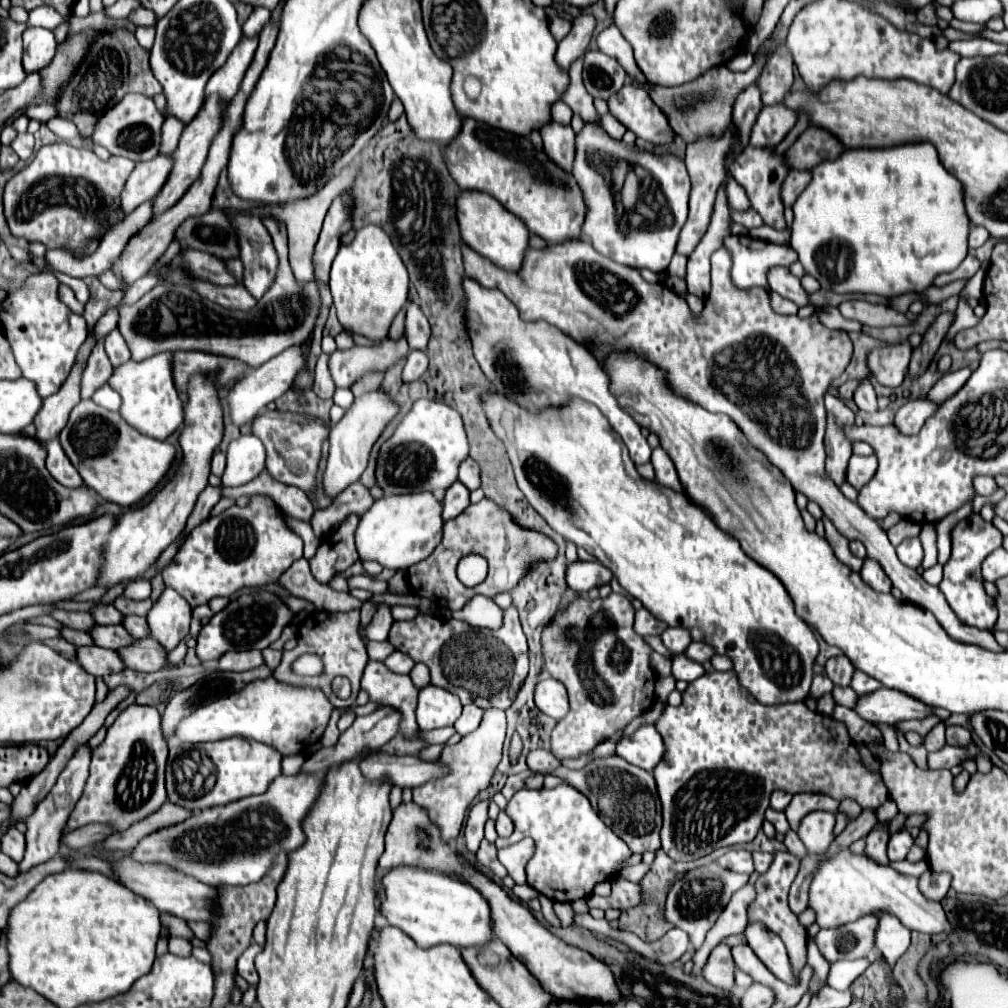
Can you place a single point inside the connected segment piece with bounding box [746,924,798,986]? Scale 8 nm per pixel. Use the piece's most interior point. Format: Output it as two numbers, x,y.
768,947

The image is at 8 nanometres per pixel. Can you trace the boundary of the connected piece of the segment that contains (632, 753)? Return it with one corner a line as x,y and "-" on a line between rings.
652,724
640,726
636,732
620,738
616,746
616,754
638,768
652,772
664,754
662,736

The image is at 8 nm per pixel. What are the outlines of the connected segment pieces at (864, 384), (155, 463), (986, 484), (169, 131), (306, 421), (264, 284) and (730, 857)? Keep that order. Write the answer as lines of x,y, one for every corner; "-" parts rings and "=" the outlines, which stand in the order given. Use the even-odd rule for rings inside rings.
868,376
858,380
858,386
854,390
854,402
860,410
876,412
876,392
874,392
874,386
=
84,400
72,410
58,440
86,486
120,506
132,506
146,498
168,474
176,456
172,444
140,434
118,412
106,410
92,400
=
978,476
978,478
974,480
974,490
976,490
976,494
980,494
980,496
990,496
990,494
994,494
994,492
998,490
998,484
996,484
996,480
990,478
990,476
=
170,116
164,122
164,132
166,132
166,152
174,152
176,144
182,136
182,128
186,128
186,124
182,120
178,120
176,116
=
264,410
256,414
256,418
252,420
252,434
256,434
268,450
266,470
274,480
302,488
304,492
316,488
316,468
320,460
320,448
324,438
328,438
328,428
324,428
322,422
292,412
=
234,216
232,220
240,232
240,260
244,264
242,284
260,300
276,276
278,254
262,220
250,216
=
730,850
724,856
720,856
716,860
716,864
720,868
728,868
734,872
742,872
742,874
752,874
754,866
752,866
752,854
748,850

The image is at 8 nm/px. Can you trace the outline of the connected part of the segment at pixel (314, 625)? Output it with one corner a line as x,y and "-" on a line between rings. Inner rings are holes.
320,610
320,612
310,612
306,616
306,620
300,624
298,628
298,646
290,652
284,652
282,654
282,662
280,666
274,670
274,678
284,682
284,684
296,684
296,686
310,686
312,688
320,688
326,698
332,702
334,708
348,708
356,702
356,696
360,692
360,678
362,678
362,672
364,672
364,666
368,662
368,654
366,654
366,642
362,640
360,636
360,612
352,610
352,612
326,612
326,610
-
304,652
312,652
312,654
318,654
324,662
324,674
318,676
318,678
298,678
292,674
290,666
292,662
304,654
-
336,676
346,676
352,684
352,694
348,700
340,700
338,696
332,694
330,690
330,684

